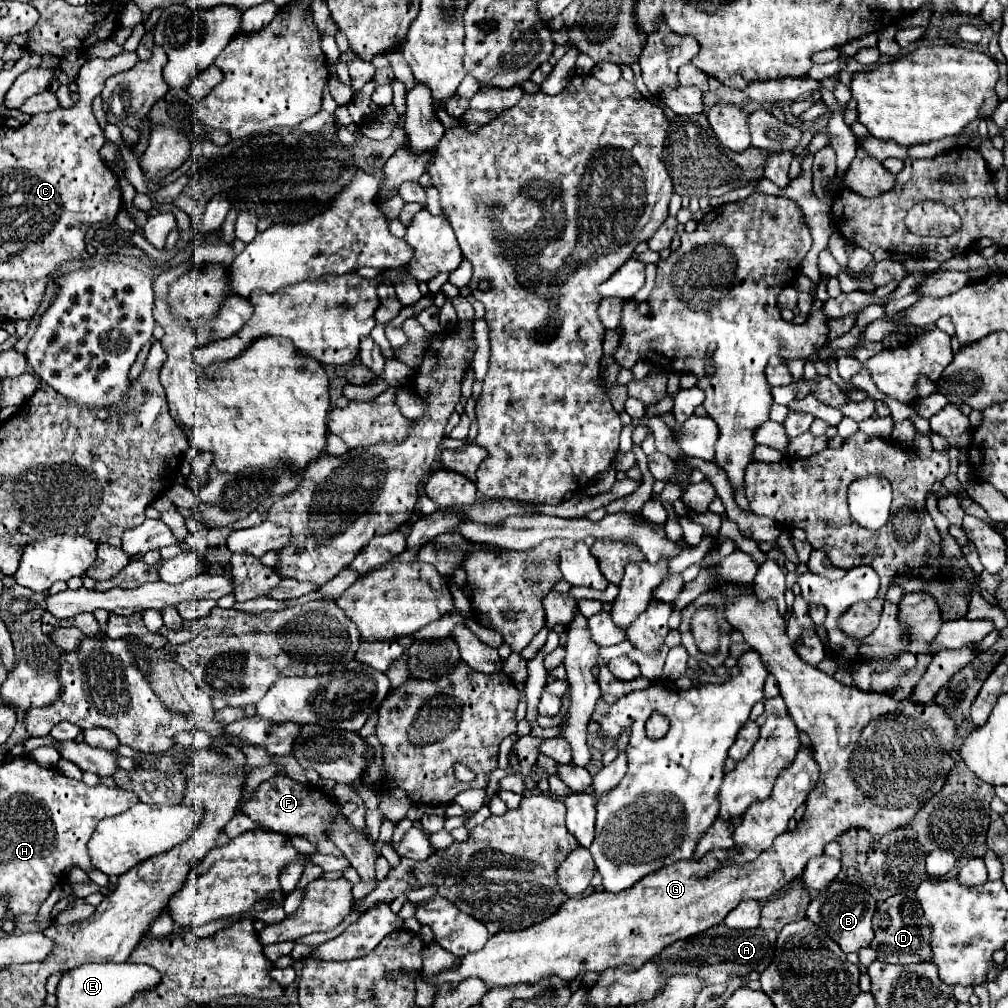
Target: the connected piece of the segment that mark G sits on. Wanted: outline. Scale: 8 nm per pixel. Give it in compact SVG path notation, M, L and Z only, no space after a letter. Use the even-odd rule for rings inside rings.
M726 586L718 590L724 596L734 598L736 602L730 604L724 610L724 618L742 632L746 644L756 650L762 656L762 662L766 670L778 680L780 694L788 706L790 716L794 718L800 732L806 732L812 750L814 760L820 768L820 780L816 790L808 796L808 806L804 818L798 822L794 832L784 832L774 840L774 846L764 850L756 860L744 864L744 866L722 866L718 856L704 858L700 862L688 860L688 862L676 862L672 866L664 866L664 870L652 872L632 890L622 890L618 894L614 892L594 892L588 898L570 898L560 906L552 918L546 918L544 922L538 922L536 926L508 932L502 930L500 934L490 936L486 946L478 950L476 954L468 954L460 958L456 966L452 966L446 972L440 972L436 976L428 976L428 984L440 988L442 984L458 986L462 980L476 976L480 978L488 988L494 986L512 986L512 984L536 984L544 978L564 978L566 982L572 982L576 976L584 972L602 972L606 968L618 968L618 966L632 966L638 970L644 962L648 962L652 956L662 952L668 944L690 938L698 932L704 932L712 926L718 926L726 914L744 898L764 900L774 896L784 886L792 884L800 874L804 872L804 866L810 858L820 856L822 848L836 840L840 834L852 828L866 828L874 838L880 838L904 824L908 824L914 814L932 798L938 794L944 786L946 774L954 766L954 760L950 752L954 750L956 740L956 726L946 712L936 706L924 706L914 704L910 698L894 700L888 694L878 692L862 692L854 686L844 686L836 682L832 676L824 674L822 670L810 666L804 662L792 648L788 636L786 636L786 622L776 610L776 602L758 602L750 586ZM840 736L850 736L850 746L840 746Z

